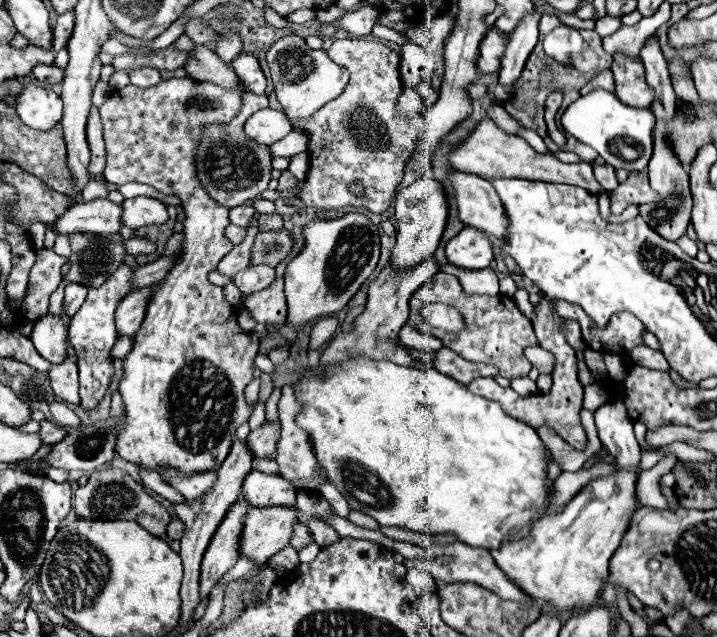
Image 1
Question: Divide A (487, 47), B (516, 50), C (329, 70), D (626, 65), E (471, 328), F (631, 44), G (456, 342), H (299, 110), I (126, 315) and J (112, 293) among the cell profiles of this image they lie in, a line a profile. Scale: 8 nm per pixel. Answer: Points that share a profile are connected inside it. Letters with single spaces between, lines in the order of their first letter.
A
B
C H
D
E G
F
I
J

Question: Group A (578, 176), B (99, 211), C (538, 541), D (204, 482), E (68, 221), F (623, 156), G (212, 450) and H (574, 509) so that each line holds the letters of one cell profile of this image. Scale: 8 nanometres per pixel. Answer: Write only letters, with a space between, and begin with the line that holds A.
A
B E
C H
D
F
G

